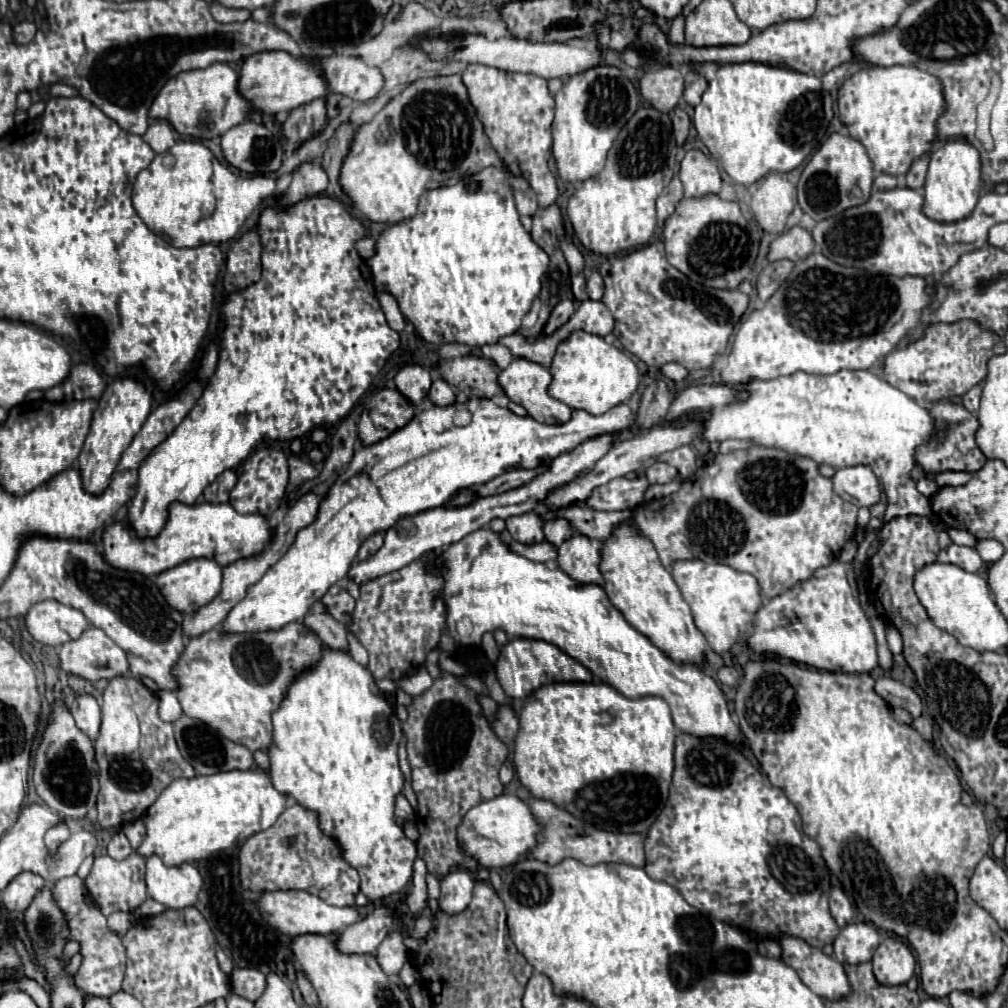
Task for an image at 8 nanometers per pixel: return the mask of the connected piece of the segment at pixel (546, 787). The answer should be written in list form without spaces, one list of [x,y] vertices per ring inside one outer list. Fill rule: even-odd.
[[[554,682],[554,684],[544,684],[536,692],[532,692],[524,708],[520,712],[520,730],[514,740],[514,768],[516,774],[534,796],[552,800],[554,804],[566,808],[570,814],[574,814],[580,820],[586,820],[602,830],[610,832],[640,832],[646,834],[648,828],[654,824],[654,820],[660,816],[666,798],[668,798],[668,788],[672,782],[672,772],[674,772],[674,740],[676,740],[676,726],[670,716],[670,708],[662,698],[656,696],[646,696],[646,698],[626,698],[620,692],[616,692],[612,686],[604,682]]]

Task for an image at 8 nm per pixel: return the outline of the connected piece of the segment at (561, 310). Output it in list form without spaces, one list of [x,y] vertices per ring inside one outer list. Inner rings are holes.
[[[574,298],[562,300],[562,302],[552,310],[552,314],[550,314],[550,318],[548,318],[548,324],[546,324],[546,328],[544,328],[544,334],[552,334],[556,328],[560,328],[562,324],[566,324],[574,310],[576,310],[576,300],[574,300]]]

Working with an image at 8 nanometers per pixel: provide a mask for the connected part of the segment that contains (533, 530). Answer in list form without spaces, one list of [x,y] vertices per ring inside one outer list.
[[[528,512],[522,516],[512,516],[506,520],[506,530],[520,544],[538,544],[544,542],[542,520],[536,512]]]

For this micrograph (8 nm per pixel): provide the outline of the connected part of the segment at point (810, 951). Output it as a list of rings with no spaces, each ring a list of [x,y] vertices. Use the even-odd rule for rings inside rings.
[[[782,936],[778,942],[782,946],[782,962],[790,964],[814,994],[826,1000],[838,1000],[850,992],[846,972],[838,960],[796,936]]]

